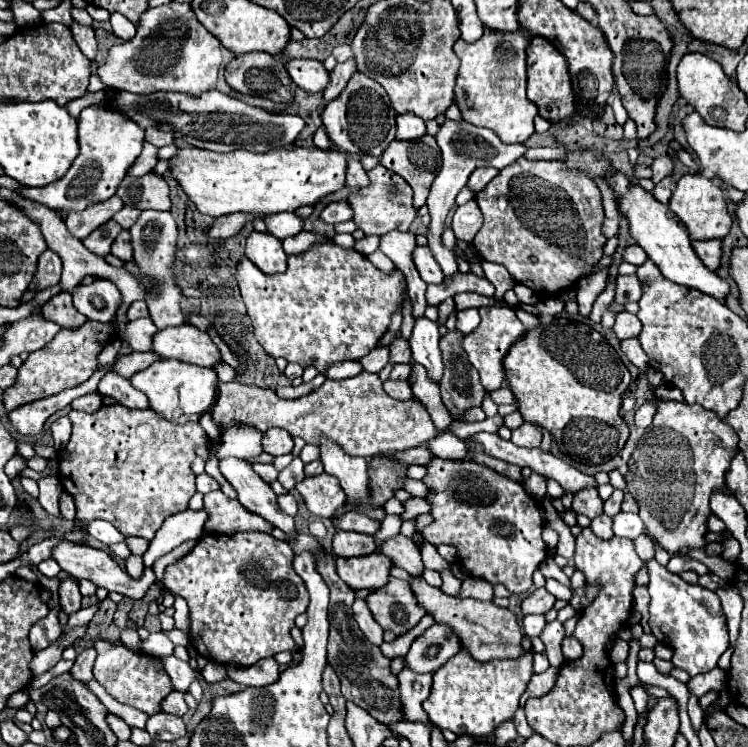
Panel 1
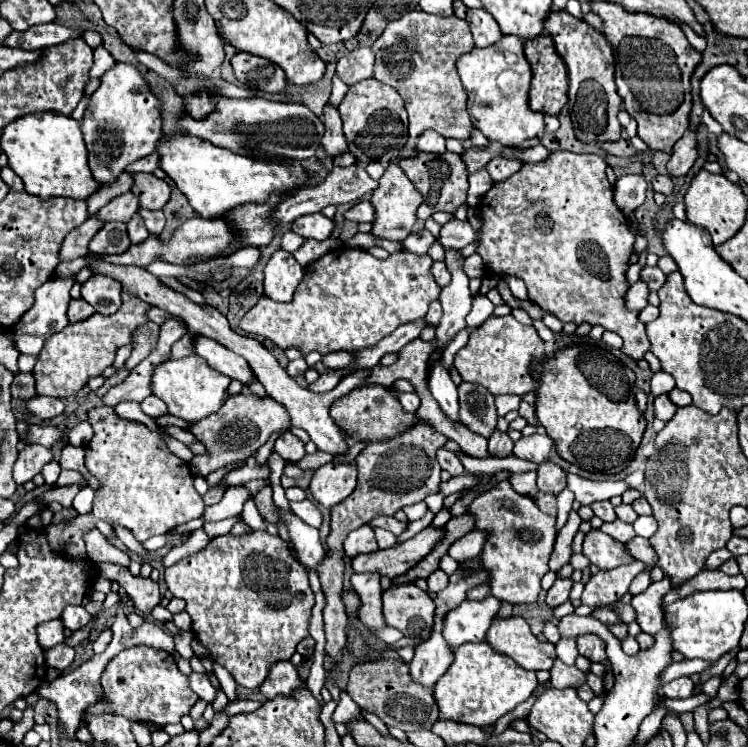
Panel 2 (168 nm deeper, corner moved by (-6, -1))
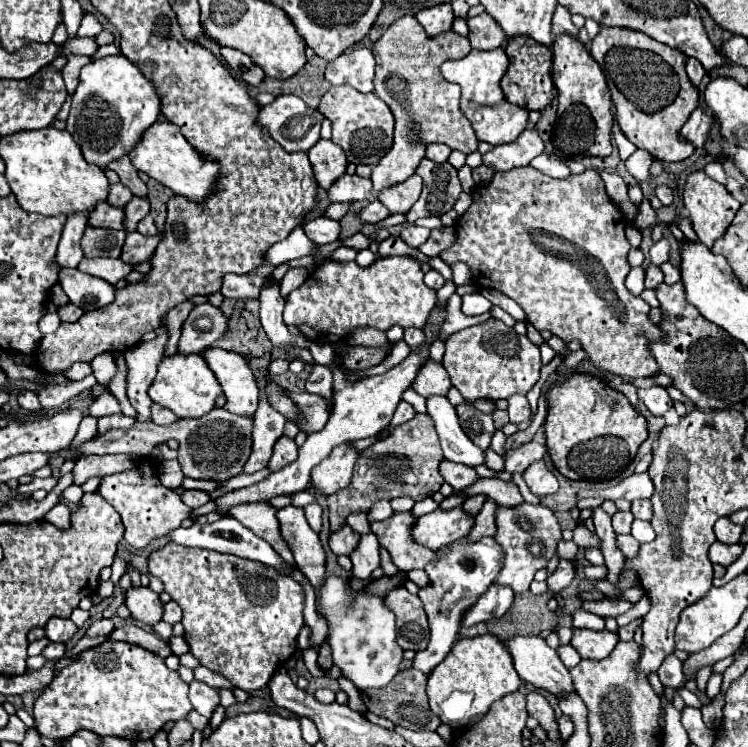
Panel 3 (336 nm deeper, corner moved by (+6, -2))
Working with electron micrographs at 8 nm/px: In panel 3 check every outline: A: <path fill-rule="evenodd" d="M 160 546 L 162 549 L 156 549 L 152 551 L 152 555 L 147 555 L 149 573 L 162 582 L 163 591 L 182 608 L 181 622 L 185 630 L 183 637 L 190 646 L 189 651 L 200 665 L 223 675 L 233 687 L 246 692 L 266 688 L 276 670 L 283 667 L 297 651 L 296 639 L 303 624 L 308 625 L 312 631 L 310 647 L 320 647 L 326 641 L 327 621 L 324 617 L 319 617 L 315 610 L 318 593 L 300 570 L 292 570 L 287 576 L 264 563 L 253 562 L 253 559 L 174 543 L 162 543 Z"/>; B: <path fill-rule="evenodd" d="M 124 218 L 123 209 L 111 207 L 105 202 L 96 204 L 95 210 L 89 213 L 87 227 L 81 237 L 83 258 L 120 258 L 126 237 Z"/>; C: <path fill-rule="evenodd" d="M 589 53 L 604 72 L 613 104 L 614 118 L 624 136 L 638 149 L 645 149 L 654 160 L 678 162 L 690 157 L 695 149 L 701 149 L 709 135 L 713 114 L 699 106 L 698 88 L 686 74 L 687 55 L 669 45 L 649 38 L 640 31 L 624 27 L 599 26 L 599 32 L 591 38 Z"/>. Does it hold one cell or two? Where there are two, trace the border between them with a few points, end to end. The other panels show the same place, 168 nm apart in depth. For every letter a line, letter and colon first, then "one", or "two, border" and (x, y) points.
A: two, border (289, 576), (303, 588), (304, 606), (301, 616), (304, 623)
B: two, border (87, 226), (109, 227), (122, 230)
C: two, border (699, 107), (689, 115), (678, 132), (681, 137), (695, 148)

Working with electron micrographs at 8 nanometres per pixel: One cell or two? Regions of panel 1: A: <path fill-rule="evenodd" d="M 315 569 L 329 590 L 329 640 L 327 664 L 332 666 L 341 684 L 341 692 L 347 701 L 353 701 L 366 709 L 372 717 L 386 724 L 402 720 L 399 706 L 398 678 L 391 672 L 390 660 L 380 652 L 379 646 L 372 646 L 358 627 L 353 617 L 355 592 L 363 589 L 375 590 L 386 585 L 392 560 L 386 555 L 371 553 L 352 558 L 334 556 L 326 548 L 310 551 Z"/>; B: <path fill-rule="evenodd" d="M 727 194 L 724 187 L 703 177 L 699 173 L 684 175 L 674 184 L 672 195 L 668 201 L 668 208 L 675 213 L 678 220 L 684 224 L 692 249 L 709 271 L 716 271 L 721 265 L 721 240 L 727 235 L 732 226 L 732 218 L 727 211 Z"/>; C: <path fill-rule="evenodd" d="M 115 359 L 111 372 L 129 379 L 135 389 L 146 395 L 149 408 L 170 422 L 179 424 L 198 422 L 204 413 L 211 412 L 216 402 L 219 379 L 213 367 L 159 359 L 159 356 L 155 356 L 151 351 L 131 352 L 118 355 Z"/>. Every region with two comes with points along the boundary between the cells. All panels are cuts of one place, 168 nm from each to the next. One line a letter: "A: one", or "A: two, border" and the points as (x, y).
A: two, border (337, 558), (335, 560), (336, 573), (355, 591)
B: two, border (691, 240), (706, 239), (720, 240)
C: two, border (159, 359), (138, 370), (129, 379)

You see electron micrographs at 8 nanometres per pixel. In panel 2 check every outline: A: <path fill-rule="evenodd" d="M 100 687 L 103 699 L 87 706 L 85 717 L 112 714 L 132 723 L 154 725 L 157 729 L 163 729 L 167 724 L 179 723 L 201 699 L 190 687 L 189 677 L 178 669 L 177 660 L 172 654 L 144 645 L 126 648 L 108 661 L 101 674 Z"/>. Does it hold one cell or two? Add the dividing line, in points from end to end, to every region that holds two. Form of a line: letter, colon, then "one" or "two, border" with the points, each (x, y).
A: one

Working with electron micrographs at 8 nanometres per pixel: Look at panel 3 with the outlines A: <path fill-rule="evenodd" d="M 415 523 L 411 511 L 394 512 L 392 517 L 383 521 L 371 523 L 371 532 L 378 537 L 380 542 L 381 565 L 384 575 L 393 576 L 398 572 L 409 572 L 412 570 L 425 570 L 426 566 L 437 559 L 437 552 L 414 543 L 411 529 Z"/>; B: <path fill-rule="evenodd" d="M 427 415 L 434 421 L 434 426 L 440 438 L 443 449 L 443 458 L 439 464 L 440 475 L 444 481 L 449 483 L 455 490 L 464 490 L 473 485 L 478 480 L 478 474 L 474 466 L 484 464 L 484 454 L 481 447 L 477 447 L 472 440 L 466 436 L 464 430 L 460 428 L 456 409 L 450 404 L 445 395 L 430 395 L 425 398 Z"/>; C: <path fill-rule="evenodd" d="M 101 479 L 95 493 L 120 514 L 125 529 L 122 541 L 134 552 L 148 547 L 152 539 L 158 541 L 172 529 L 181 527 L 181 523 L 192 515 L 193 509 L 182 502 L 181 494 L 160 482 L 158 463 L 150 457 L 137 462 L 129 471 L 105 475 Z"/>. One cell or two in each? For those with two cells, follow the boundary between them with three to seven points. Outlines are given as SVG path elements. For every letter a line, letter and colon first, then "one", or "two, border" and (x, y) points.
A: two, border (380, 546), (388, 552), (391, 561), (399, 571)
B: two, border (443, 458), (462, 462), (472, 467)
C: one

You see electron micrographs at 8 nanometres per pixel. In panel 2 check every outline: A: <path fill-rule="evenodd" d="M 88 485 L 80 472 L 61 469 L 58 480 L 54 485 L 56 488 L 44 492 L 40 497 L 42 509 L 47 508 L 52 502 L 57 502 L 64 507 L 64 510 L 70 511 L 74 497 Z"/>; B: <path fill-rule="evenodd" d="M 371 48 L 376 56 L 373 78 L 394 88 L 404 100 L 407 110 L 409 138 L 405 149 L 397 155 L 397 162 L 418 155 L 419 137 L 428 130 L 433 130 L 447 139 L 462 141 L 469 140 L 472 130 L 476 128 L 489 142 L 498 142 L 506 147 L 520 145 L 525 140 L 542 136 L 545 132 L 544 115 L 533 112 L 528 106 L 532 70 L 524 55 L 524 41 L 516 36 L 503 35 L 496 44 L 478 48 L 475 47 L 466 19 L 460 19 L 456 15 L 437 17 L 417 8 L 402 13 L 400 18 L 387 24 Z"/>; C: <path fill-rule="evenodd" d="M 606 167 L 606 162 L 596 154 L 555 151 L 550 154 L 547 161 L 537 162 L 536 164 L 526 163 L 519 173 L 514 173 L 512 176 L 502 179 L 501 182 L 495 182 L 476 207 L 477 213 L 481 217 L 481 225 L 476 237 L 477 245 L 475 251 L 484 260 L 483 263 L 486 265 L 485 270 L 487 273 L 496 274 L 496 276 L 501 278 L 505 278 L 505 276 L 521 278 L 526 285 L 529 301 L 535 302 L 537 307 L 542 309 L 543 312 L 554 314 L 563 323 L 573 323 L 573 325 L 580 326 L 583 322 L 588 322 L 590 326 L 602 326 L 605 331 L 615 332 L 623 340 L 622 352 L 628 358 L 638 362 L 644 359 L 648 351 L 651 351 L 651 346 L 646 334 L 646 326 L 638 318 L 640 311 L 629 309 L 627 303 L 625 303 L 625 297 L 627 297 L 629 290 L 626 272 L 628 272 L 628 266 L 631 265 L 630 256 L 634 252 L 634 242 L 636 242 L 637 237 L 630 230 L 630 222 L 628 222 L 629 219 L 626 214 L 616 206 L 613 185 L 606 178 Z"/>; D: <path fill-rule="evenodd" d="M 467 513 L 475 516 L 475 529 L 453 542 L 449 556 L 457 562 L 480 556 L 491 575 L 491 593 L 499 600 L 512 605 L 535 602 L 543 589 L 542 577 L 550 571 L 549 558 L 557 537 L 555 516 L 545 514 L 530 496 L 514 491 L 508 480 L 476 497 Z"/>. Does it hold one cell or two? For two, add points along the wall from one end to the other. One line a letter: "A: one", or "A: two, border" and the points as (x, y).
A: two, border (84, 479), (70, 485), (56, 488)
B: two, border (475, 47), (464, 53), (455, 62), (457, 76), (467, 96), (466, 109), (475, 127)
C: one
D: two, border (475, 529), (483, 529), (487, 533), (480, 555)

